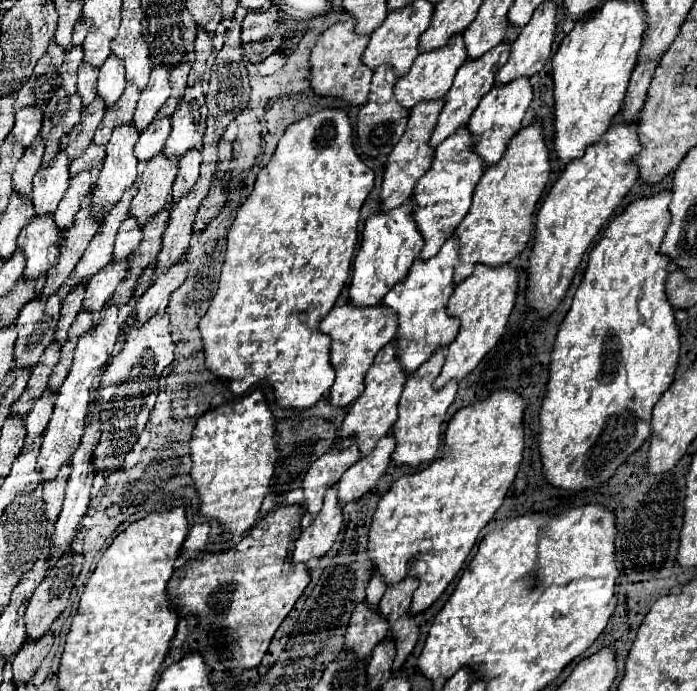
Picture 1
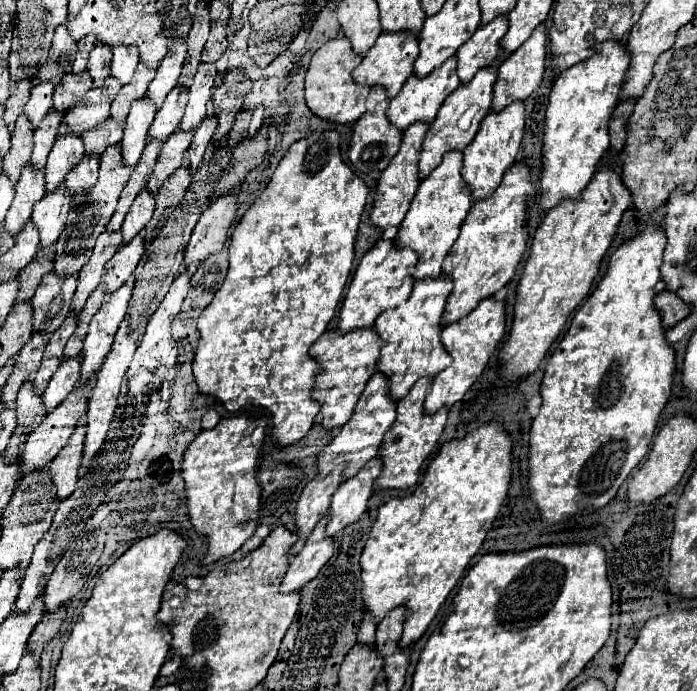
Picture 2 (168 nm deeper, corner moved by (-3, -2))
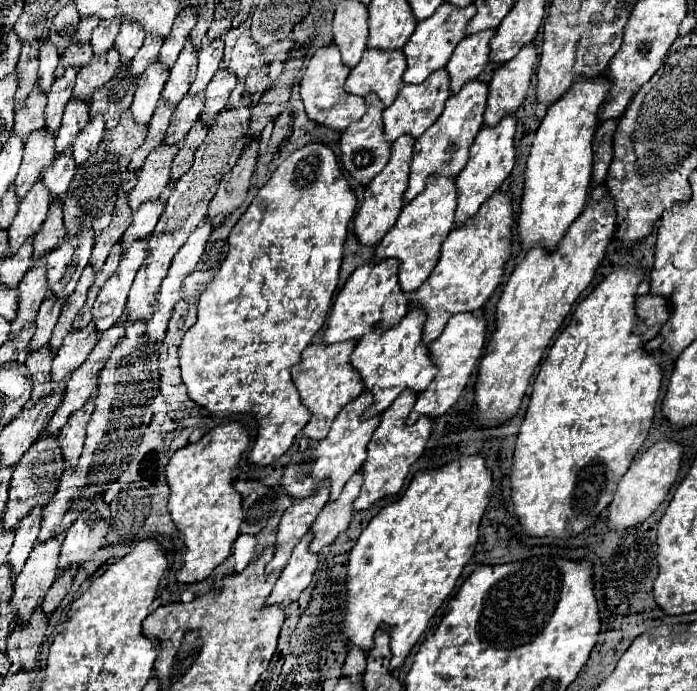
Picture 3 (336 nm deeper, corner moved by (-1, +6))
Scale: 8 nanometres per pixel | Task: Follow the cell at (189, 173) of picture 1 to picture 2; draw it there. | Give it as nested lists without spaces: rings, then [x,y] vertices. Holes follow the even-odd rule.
[[[213,114],[205,116],[205,122],[201,122],[201,126],[195,130],[195,136],[193,136],[193,142],[189,146],[189,152],[187,152],[187,158],[189,158],[189,164],[191,164],[191,172],[197,170],[211,138],[213,138],[213,132],[217,128],[217,118],[213,118]]]

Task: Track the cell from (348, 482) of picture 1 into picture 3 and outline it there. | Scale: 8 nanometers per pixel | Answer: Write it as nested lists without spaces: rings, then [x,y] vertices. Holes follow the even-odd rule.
[[[355,472],[345,484],[339,498],[327,502],[325,508],[319,512],[319,516],[315,518],[311,526],[315,534],[311,542],[311,552],[319,552],[325,544],[331,544],[339,532],[347,530],[353,516],[353,502],[361,490],[361,482],[363,482],[363,474]]]

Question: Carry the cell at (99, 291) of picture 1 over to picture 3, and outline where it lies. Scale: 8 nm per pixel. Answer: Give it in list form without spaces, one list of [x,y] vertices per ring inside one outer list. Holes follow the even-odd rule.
[[[153,200],[153,202],[145,202],[143,206],[139,206],[139,210],[133,214],[133,222],[127,228],[127,232],[121,236],[119,246],[123,250],[127,250],[133,242],[137,240],[147,240],[151,230],[155,228],[159,216],[163,212],[163,200]]]

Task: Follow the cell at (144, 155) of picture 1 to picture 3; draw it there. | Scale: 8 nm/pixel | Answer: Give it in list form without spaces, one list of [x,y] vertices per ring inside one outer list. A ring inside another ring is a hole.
[[[187,44],[169,72],[169,80],[161,92],[161,102],[177,106],[187,94],[191,82],[195,80],[195,74],[197,74],[197,50],[191,50],[191,44]]]

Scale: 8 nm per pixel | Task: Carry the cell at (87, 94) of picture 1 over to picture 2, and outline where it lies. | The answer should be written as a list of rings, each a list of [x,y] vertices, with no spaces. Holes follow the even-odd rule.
[[[97,42],[95,48],[91,50],[89,62],[87,62],[87,70],[91,72],[93,84],[95,86],[103,86],[105,78],[109,76],[109,64],[111,64],[111,56],[113,56],[113,48],[107,44]]]

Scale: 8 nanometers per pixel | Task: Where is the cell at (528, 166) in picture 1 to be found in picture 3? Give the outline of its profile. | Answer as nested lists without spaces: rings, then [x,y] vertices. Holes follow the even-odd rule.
[[[495,190],[495,194],[479,208],[475,216],[471,216],[463,226],[453,228],[447,240],[441,246],[441,258],[419,290],[409,298],[411,302],[419,302],[427,312],[423,340],[431,344],[445,328],[447,320],[457,312],[473,312],[481,308],[487,298],[499,286],[505,264],[511,256],[511,232],[513,228],[513,206],[509,190]]]

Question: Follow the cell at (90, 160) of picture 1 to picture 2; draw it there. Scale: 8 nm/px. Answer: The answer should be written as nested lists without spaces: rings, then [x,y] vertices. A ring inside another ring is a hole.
[[[107,118],[101,126],[87,130],[83,134],[83,142],[85,142],[85,152],[87,154],[101,154],[105,152],[105,146],[115,144],[123,138],[123,128],[125,124],[121,122],[113,122],[111,118]]]

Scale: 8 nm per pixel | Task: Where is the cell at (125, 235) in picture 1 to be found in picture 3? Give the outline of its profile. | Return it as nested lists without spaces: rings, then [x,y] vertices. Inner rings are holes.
[[[159,146],[155,152],[151,152],[147,156],[145,164],[137,172],[139,180],[137,180],[135,188],[127,196],[133,212],[143,202],[155,200],[161,196],[161,192],[165,190],[165,186],[169,182],[169,166],[171,166],[171,160],[177,154],[177,150],[179,150],[179,146]]]

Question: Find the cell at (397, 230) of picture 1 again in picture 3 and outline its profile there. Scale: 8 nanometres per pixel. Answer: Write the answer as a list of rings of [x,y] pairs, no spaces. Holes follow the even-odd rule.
[[[389,258],[389,260],[379,260],[379,262],[367,262],[349,276],[349,280],[345,282],[345,286],[335,298],[329,324],[323,336],[325,344],[343,342],[343,340],[359,340],[373,326],[389,328],[393,326],[393,322],[401,318],[403,312],[407,312],[411,294],[401,290],[397,270],[399,270],[399,260]]]

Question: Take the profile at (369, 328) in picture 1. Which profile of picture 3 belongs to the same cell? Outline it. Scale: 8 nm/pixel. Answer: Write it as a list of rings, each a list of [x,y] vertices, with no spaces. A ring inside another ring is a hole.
[[[345,340],[339,344],[309,344],[303,350],[303,360],[293,368],[293,382],[301,394],[303,404],[311,410],[311,420],[303,428],[303,434],[311,440],[321,440],[329,434],[331,422],[339,414],[339,410],[349,404],[355,396],[363,392],[363,380],[357,374],[357,368],[349,362],[351,352],[355,350],[355,340]]]

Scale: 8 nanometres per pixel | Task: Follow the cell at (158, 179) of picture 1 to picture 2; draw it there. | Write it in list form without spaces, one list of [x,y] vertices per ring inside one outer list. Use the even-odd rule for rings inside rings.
[[[179,128],[171,134],[169,140],[163,142],[157,164],[155,164],[155,170],[153,170],[153,174],[149,178],[149,184],[147,184],[149,192],[157,194],[157,190],[163,186],[163,182],[181,166],[183,154],[187,152],[187,148],[191,144],[191,138],[193,138],[193,132],[185,132],[185,130]]]

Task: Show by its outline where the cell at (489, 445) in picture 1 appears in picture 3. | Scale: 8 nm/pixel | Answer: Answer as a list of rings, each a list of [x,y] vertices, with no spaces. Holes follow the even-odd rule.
[[[473,454],[467,458],[455,458],[449,464],[435,470],[421,470],[413,476],[405,494],[395,502],[383,506],[361,532],[357,544],[349,554],[347,570],[347,618],[345,618],[345,638],[365,650],[373,646],[373,634],[379,628],[391,632],[391,670],[403,664],[405,656],[417,644],[419,636],[425,632],[431,616],[443,604],[443,600],[455,588],[455,582],[475,552],[479,538],[481,516],[489,504],[493,488],[491,470],[485,464],[483,454]]]

